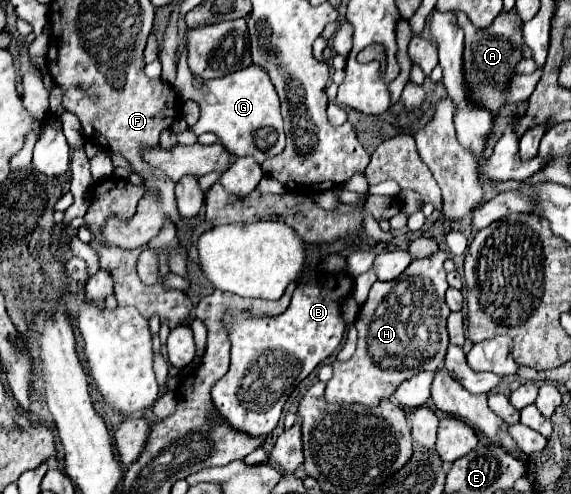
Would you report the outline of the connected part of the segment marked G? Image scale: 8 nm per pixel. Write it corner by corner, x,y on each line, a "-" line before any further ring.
186,28
184,32
185,47
177,66
174,90
178,92
180,98
184,96
184,100
196,100
200,104
200,120
194,126
190,126
190,132
194,132
197,137
204,132
214,132
232,154
254,156
258,164
280,154
284,150
284,140
286,140
284,122
280,114
280,100
268,74
252,64
224,78
208,80
204,82
202,88
196,88
187,65
188,31
189,28

